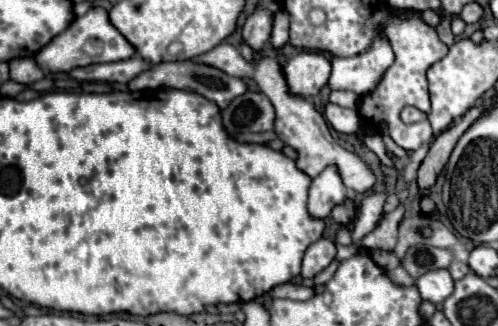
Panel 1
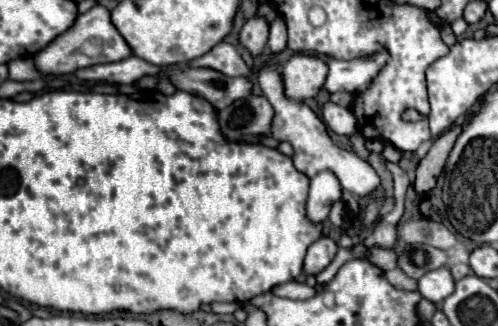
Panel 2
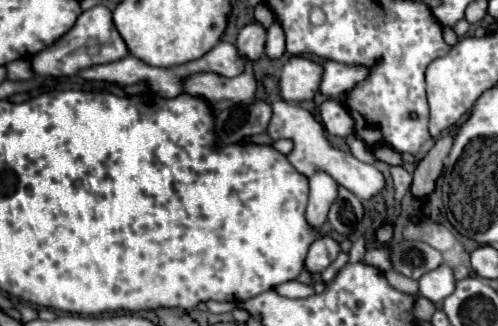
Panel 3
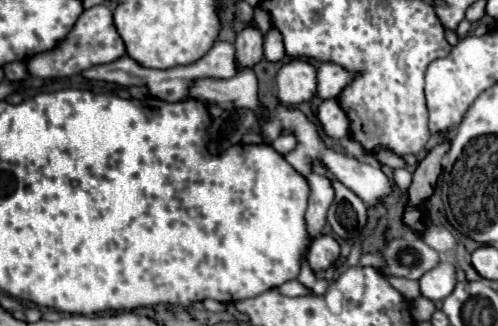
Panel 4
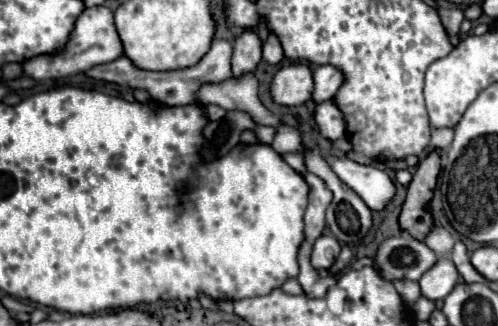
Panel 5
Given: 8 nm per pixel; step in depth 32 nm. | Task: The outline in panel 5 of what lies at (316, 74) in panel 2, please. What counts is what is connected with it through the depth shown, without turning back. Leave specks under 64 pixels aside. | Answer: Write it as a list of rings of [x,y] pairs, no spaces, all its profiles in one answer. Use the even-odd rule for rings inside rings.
[[[288,64],[282,66],[272,82],[272,96],[278,104],[298,106],[312,98],[312,68],[308,64]]]

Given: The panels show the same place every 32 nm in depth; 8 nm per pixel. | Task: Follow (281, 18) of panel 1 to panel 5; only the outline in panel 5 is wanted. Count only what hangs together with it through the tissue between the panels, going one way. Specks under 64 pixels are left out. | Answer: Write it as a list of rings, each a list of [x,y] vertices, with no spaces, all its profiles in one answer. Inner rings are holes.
[[[270,34],[270,36],[266,38],[262,58],[264,58],[268,64],[278,64],[278,62],[284,58],[284,50],[280,48],[280,40],[276,40],[276,34]]]

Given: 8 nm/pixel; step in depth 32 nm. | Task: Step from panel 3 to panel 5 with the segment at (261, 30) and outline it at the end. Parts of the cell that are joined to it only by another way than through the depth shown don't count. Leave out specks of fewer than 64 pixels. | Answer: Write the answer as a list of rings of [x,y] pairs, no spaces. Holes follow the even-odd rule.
[[[244,30],[234,42],[234,56],[232,56],[234,76],[242,76],[244,72],[254,72],[260,60],[262,60],[262,40],[258,32]]]

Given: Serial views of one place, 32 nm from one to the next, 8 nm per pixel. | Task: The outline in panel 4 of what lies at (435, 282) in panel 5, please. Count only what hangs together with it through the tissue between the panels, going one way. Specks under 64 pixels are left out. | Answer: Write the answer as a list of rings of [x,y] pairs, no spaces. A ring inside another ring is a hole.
[[[440,262],[436,268],[420,278],[420,292],[432,302],[444,300],[456,286],[456,268],[448,262]]]

